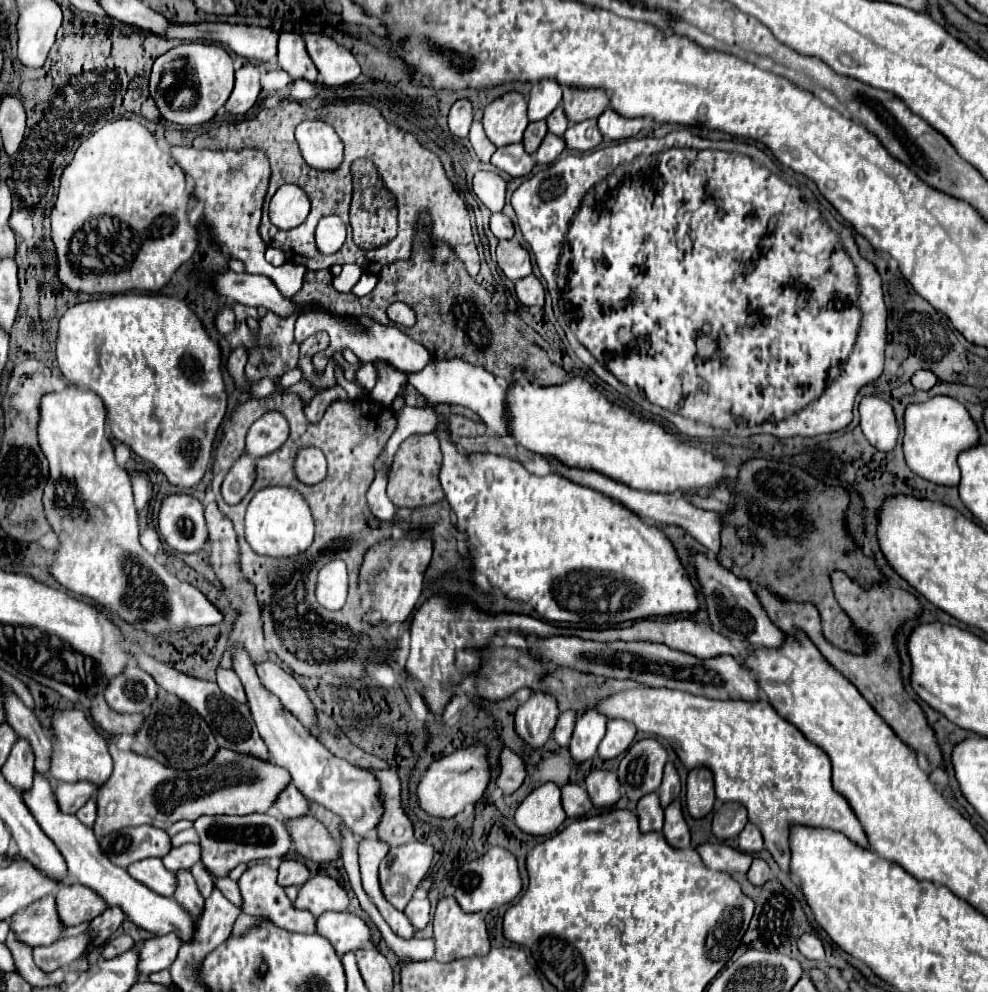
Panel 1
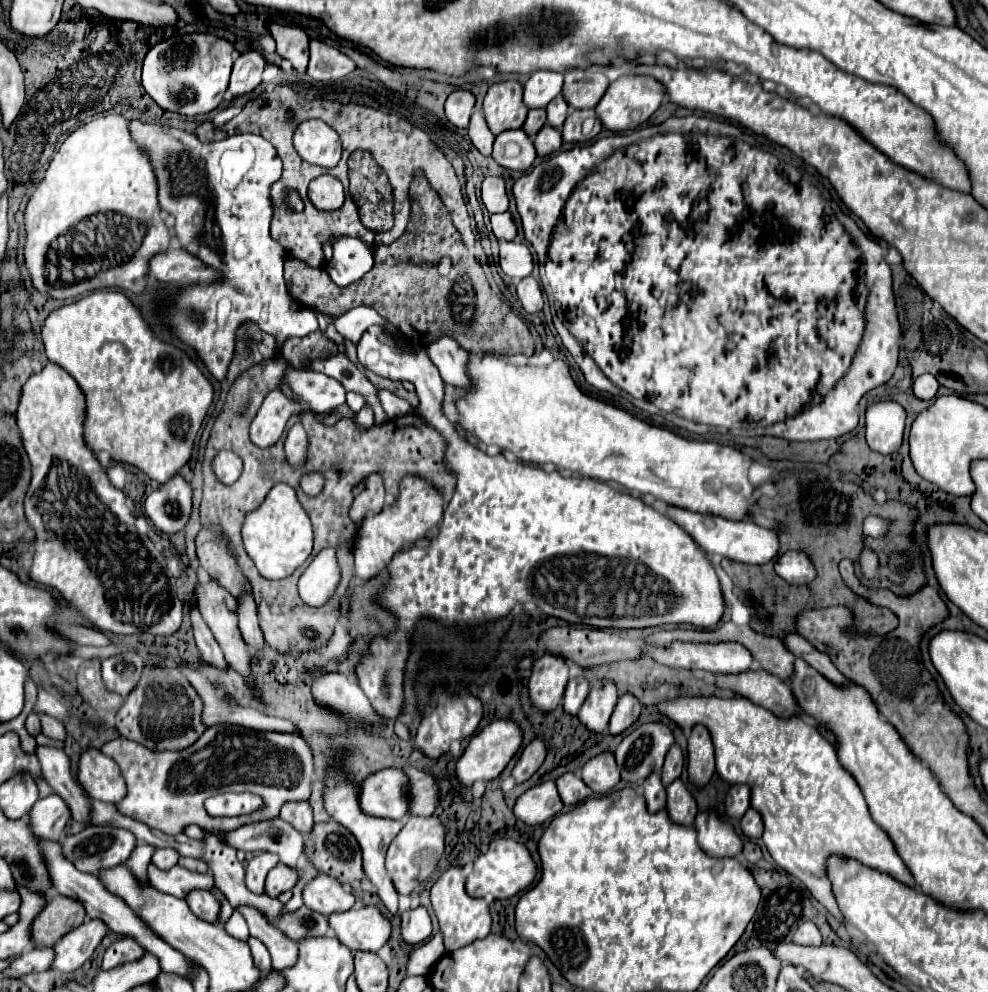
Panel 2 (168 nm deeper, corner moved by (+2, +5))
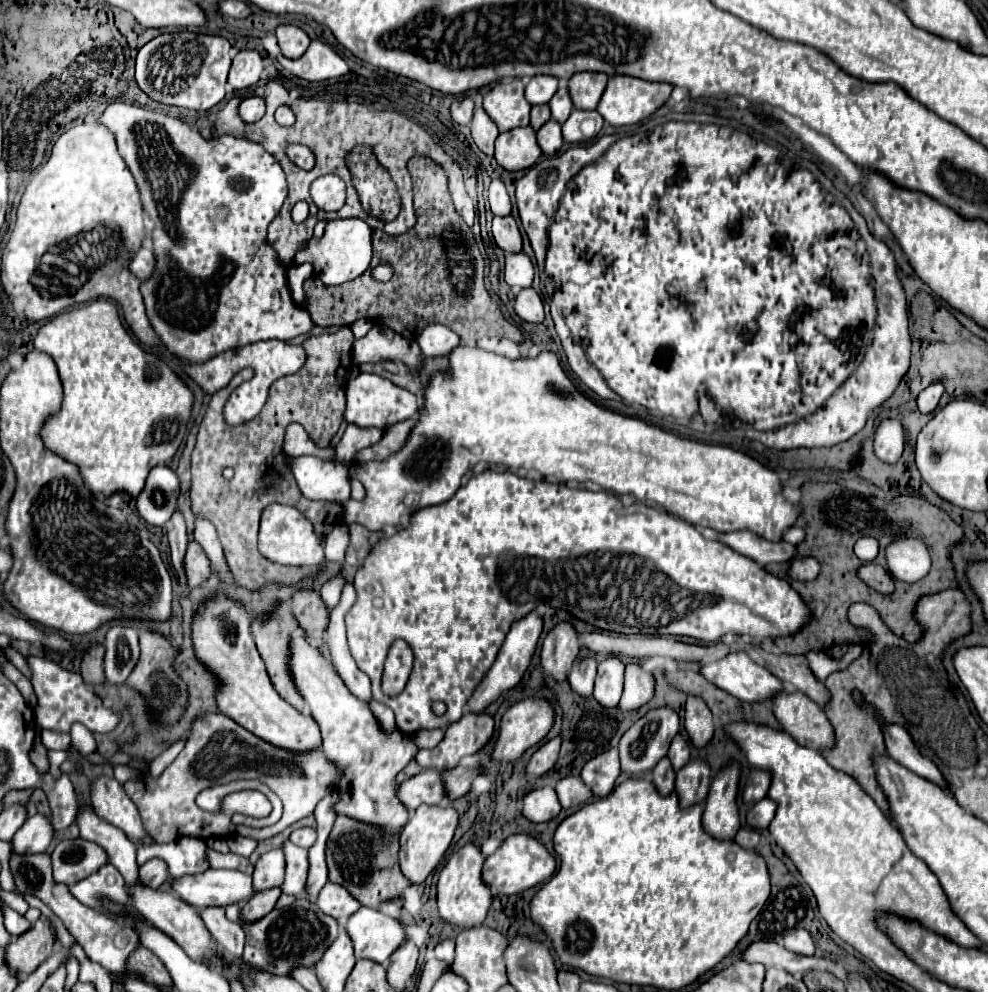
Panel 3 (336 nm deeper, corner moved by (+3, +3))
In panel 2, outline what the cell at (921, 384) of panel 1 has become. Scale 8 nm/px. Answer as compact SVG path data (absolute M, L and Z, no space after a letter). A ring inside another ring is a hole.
M923 374L913 384L913 394L919 400L931 400L931 398L935 398L937 390L939 390L939 382L937 382L937 378L933 374Z

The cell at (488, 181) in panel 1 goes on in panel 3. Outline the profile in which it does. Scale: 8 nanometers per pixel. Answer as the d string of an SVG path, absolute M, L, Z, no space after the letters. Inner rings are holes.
M492 180L490 188L488 188L488 202L490 202L492 214L496 214L496 216L508 216L510 214L512 204L510 204L510 196L508 196L502 180Z

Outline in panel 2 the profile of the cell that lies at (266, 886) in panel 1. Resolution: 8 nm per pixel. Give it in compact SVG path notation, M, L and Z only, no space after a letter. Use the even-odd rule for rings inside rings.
M261 852L251 858L251 862L245 866L247 872L247 888L255 894L263 894L263 884L267 878L267 872L279 864L279 856L271 852Z

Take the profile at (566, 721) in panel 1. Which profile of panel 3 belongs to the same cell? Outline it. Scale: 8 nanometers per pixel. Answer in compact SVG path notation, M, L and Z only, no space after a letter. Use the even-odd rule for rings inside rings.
M586 658L586 660L574 662L572 672L568 676L568 684L578 696L590 698L592 696L592 688L594 688L594 678L596 678L596 660L594 658Z

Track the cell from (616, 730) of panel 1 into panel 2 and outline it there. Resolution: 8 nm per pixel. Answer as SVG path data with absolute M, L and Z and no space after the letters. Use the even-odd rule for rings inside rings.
M625 692L615 706L607 732L611 732L613 736L621 734L625 728L629 728L639 718L639 714L641 714L641 702L631 692Z

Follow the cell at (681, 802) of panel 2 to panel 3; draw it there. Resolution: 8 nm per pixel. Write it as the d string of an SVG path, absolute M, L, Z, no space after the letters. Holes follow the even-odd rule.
M702 760L688 762L682 770L676 772L676 788L680 808L690 808L706 800L710 788L710 768Z

